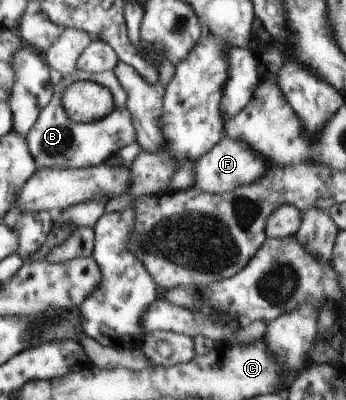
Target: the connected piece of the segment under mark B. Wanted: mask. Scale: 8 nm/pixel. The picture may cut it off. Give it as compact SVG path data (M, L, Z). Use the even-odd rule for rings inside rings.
M77 69L71 75L66 75L56 85L53 85L54 93L50 103L40 111L36 123L32 125L30 133L25 136L28 151L32 153L37 163L37 169L56 167L58 169L79 169L98 166L106 162L110 155L118 155L119 151L137 141L132 117L126 107L127 94L118 82L113 71L103 73L87 73ZM76 81L92 81L104 85L114 99L114 109L110 115L92 123L74 123L68 119L64 107L62 107L62 93L66 87Z

